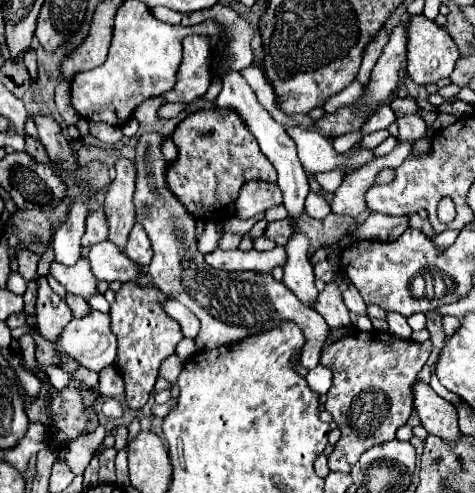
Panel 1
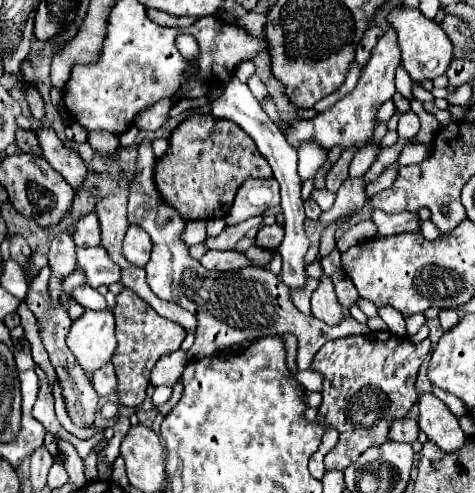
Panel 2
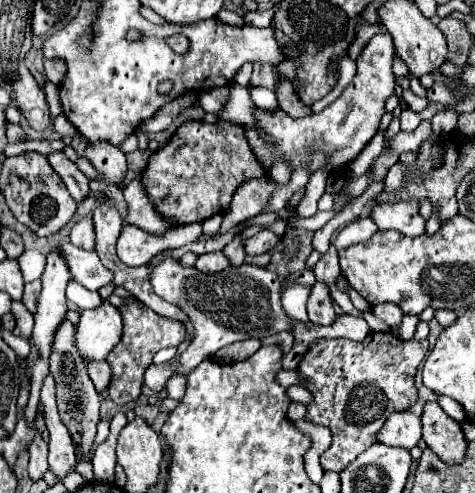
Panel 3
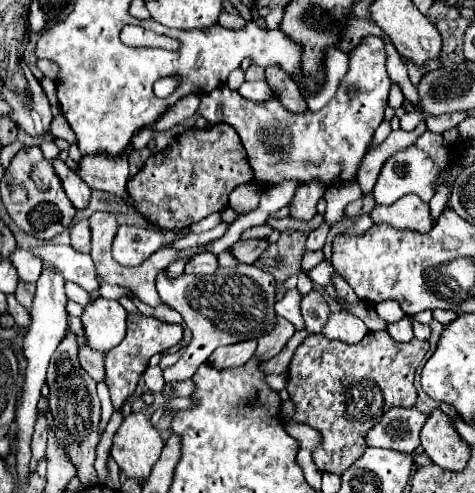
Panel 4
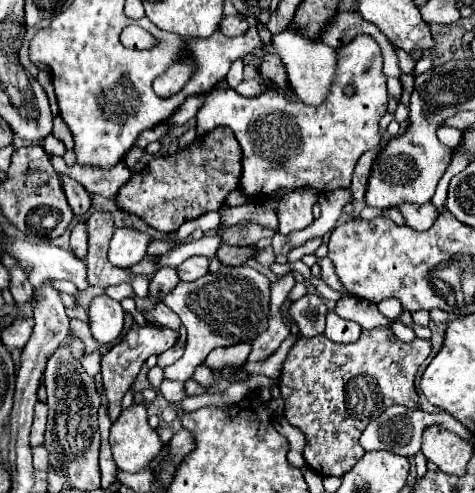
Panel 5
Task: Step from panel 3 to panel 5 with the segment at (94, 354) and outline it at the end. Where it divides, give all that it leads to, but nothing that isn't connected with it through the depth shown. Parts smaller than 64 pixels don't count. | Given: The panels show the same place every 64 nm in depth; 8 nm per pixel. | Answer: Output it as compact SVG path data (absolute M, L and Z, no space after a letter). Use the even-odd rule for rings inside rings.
M102 294L90 302L88 316L92 320L90 322L92 336L98 340L98 344L110 344L122 332L124 308L120 306L120 302L112 300L106 294ZM94 322L96 322L96 328L94 328Z

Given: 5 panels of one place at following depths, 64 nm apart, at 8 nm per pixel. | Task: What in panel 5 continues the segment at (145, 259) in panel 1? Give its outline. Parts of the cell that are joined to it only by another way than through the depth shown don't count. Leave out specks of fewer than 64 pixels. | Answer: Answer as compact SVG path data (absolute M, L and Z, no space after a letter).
M118 228L110 240L108 260L118 268L130 268L144 258L150 240L152 240L150 236L138 230Z

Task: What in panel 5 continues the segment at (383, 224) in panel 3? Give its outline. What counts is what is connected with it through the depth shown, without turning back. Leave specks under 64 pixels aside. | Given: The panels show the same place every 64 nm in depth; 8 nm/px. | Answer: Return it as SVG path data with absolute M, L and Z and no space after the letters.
M432 202L422 204L422 206L416 206L416 204L400 204L398 208L400 208L400 212L406 218L406 226L410 226L410 228L414 228L418 232L428 230L434 224L436 216L440 214L438 208Z

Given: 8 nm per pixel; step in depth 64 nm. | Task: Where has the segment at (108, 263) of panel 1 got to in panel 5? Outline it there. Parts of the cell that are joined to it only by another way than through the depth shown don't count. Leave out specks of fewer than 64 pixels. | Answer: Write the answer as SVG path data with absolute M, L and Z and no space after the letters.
M4 234L4 254L16 258L28 272L28 280L34 288L48 280L70 280L78 290L88 286L86 264L70 250L62 250L50 244L34 244L22 238Z

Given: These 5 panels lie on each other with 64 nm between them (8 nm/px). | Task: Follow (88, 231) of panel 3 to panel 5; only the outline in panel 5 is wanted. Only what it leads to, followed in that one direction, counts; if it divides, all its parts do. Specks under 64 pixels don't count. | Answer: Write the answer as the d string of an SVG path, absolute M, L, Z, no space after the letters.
M76 222L74 228L72 228L72 234L70 234L70 250L80 258L86 256L86 248L88 248L86 238L88 238L86 236L86 224L84 222Z

